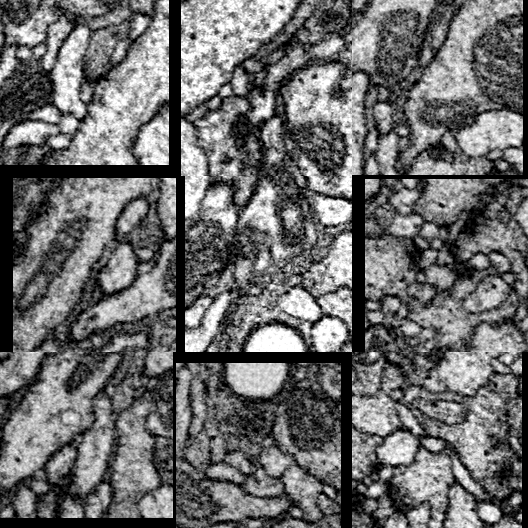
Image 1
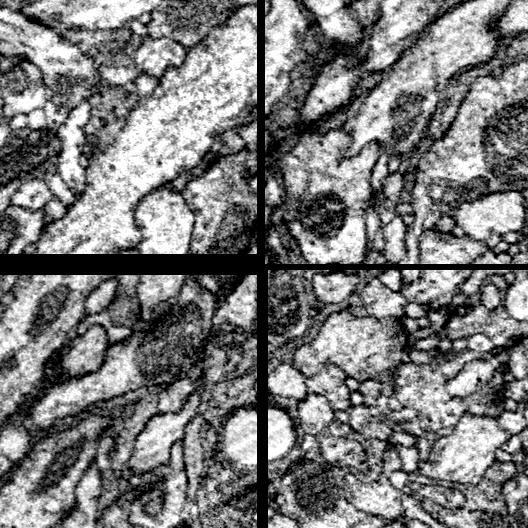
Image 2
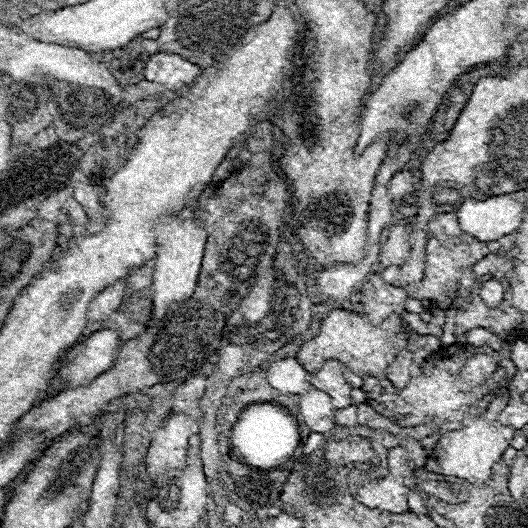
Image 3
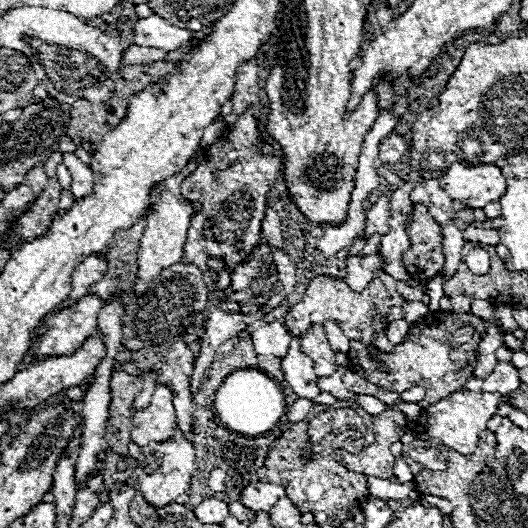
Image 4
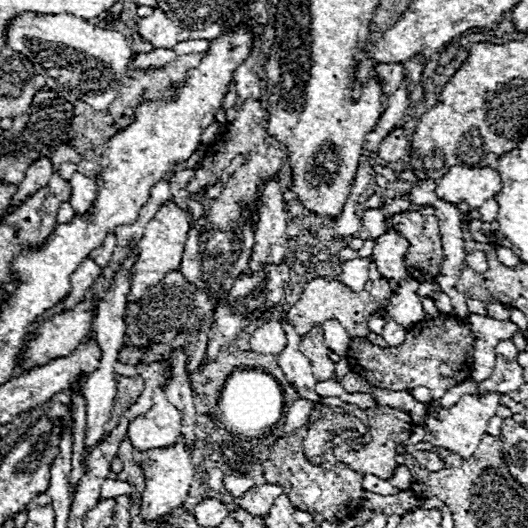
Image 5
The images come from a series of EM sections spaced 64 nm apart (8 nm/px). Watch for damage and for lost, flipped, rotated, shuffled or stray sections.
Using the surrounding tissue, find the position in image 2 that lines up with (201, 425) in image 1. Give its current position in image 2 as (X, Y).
(194, 495)

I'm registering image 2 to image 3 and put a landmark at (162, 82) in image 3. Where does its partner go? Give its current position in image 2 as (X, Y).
(152, 65)

